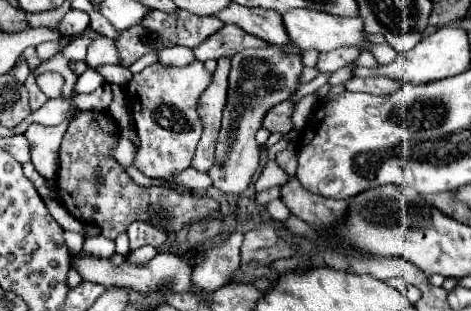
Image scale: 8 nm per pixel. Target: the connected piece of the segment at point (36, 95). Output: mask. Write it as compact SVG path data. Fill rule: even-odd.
M34 73L26 79L26 87L28 87L28 91L30 91L30 107L32 107L32 111L36 111L36 109L40 109L48 99L46 99L46 95L38 89L38 85L34 83Z

